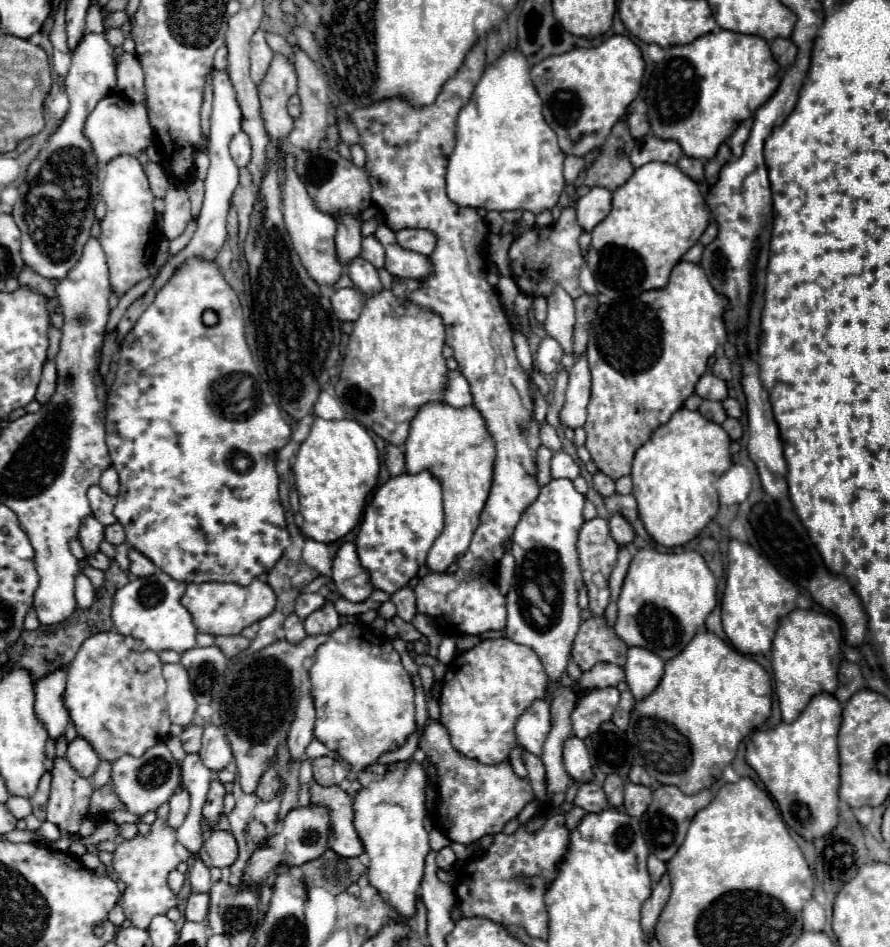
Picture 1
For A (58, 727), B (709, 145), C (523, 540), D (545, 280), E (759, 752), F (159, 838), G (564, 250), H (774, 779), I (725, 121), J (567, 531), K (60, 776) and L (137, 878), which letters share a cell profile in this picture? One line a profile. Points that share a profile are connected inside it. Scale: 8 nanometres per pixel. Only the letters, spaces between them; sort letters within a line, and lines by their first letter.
A
B I
C J
D G
E H
F L
K

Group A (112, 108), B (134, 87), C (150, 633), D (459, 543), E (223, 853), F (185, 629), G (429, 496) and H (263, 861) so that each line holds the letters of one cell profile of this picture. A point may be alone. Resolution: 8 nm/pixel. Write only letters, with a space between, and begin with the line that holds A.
A
B
C F
D
E
G
H

